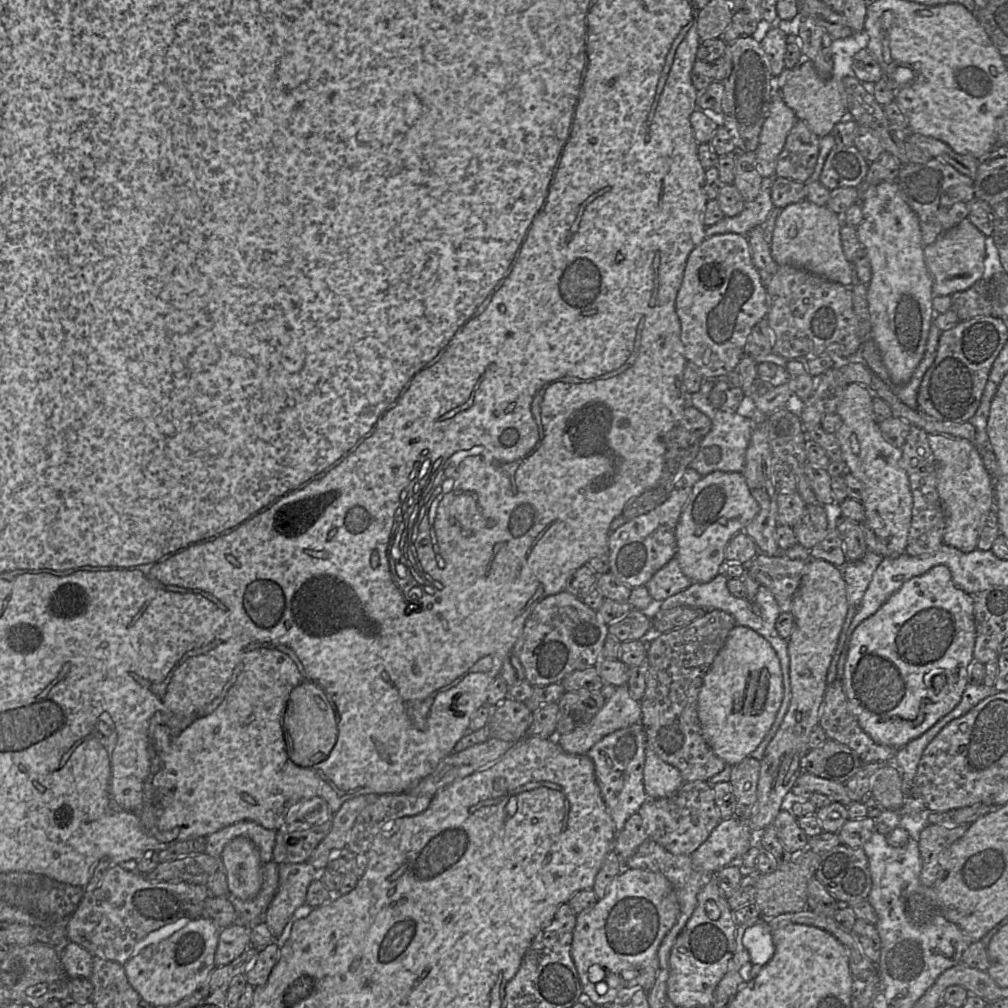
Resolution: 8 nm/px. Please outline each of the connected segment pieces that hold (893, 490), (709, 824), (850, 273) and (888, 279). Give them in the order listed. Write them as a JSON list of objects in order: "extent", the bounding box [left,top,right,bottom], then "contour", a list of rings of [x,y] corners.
[{"extent":[835,383,913,557],"contour":[[[849,383],[844,391],[836,414],[841,419],[840,426],[835,432],[842,452],[842,460],[847,465],[847,471],[863,485],[862,505],[864,520],[862,527],[868,551],[882,557],[898,557],[906,553],[908,534],[912,519],[913,497],[905,470],[900,466],[901,449],[894,447],[884,438],[872,408],[873,394],[869,387],[858,383]]]},{"extent":[637,781,721,855],"contour":[[[707,781],[684,782],[671,796],[648,799],[637,811],[643,820],[648,839],[674,855],[691,855],[696,851],[721,821],[712,787]]]},{"extent":[770,199,858,287],"contour":[[[804,199],[797,203],[789,204],[786,207],[781,209],[780,214],[778,215],[776,219],[775,228],[773,231],[773,236],[772,236],[771,245],[770,245],[772,257],[778,265],[790,265],[790,266],[794,266],[797,268],[805,269],[814,274],[827,278],[831,281],[840,283],[843,286],[851,287],[858,281],[854,279],[854,269],[852,267],[852,264],[850,264],[850,262],[846,259],[844,252],[843,252],[843,247],[842,247],[841,237],[840,237],[840,229],[841,229],[842,224],[843,224],[843,217],[833,212],[826,205],[819,206],[815,203],[810,202],[807,199]]]},{"extent":[856,182,938,386],"contour":[[[882,182],[876,186],[870,187],[865,192],[865,199],[861,200],[857,203],[860,203],[860,205],[861,205],[862,216],[863,216],[861,223],[856,227],[857,236],[861,243],[861,246],[867,251],[867,255],[868,255],[868,258],[869,258],[870,264],[871,264],[871,272],[872,272],[871,280],[867,284],[867,288],[868,288],[867,299],[868,299],[868,310],[869,310],[869,315],[870,315],[872,339],[874,340],[874,342],[880,352],[883,364],[884,364],[892,382],[898,386],[903,386],[910,381],[915,369],[917,368],[920,361],[924,357],[930,327],[931,327],[932,321],[934,319],[934,315],[938,315],[938,314],[934,313],[933,306],[932,306],[933,281],[932,281],[931,274],[929,273],[929,271],[926,267],[926,264],[925,264],[925,260],[924,260],[924,247],[925,246],[922,242],[919,219],[918,219],[917,215],[914,213],[914,211],[908,206],[906,201],[903,199],[897,182]]]}]

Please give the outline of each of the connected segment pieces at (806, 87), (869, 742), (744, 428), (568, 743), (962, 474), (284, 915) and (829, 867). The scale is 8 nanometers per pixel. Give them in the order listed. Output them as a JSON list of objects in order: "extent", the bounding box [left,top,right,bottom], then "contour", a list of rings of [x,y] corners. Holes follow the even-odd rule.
[{"extent":[775,59,847,138],"contour":[[[803,59],[796,68],[784,69],[780,77],[775,78],[775,88],[797,119],[802,120],[820,138],[830,135],[833,127],[847,117],[842,83],[837,82],[835,77],[829,80],[820,78],[812,62],[807,59]]]},{"extent":[818,679,897,763],"contour":[[[835,679],[826,686],[818,725],[823,728],[828,739],[844,744],[852,749],[863,763],[893,763],[894,761],[897,748],[878,744],[863,731],[849,708],[842,681],[839,679]]]},{"extent":[689,379,754,476],"contour":[[[704,379],[700,390],[697,393],[691,394],[693,406],[707,415],[712,423],[711,430],[701,439],[699,452],[689,466],[695,469],[701,476],[705,476],[716,470],[742,472],[745,466],[746,450],[751,439],[752,431],[754,430],[754,421],[751,418],[742,416],[736,411],[722,411],[711,405],[709,394],[718,381],[720,380]],[[712,445],[719,446],[722,449],[722,457],[717,462],[709,462],[707,460],[707,450]]]},{"extent":[556,684,641,754],"contour":[[[605,684],[601,693],[606,702],[585,725],[556,737],[560,747],[569,754],[586,754],[603,737],[621,728],[641,723],[640,702],[630,696],[626,685]]]},{"extent":[928,434,994,552],"contour":[[[928,434],[928,443],[935,459],[937,491],[945,514],[943,542],[961,552],[972,552],[977,549],[986,516],[994,510],[994,481],[970,441],[951,435]]]},{"extent":[263,862,320,938],"contour":[[[308,862],[280,863],[278,872],[278,887],[263,918],[274,938],[280,937],[296,909],[306,904],[308,886],[320,873]]]},{"extent":[815,844,872,908],"contour":[[[843,844],[821,854],[815,877],[839,902],[839,908],[867,900],[872,885],[863,849]]]}]

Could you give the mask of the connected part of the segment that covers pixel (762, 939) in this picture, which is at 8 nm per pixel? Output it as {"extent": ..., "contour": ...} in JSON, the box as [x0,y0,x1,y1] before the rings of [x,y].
{"extent":[743,916,775,967],"contour":[[[761,916],[757,923],[748,927],[744,932],[743,943],[750,955],[751,962],[762,967],[772,958],[775,946],[768,920]]]}

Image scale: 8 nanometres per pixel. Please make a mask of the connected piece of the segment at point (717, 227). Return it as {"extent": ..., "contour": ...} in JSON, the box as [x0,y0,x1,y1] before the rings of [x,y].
{"extent":[706,177,775,237],"contour":[[[775,177],[762,179],[760,193],[755,200],[745,202],[745,207],[740,214],[733,217],[725,216],[718,223],[706,227],[706,237],[729,232],[747,235],[753,228],[763,226],[775,207],[771,198],[771,189]]]}

